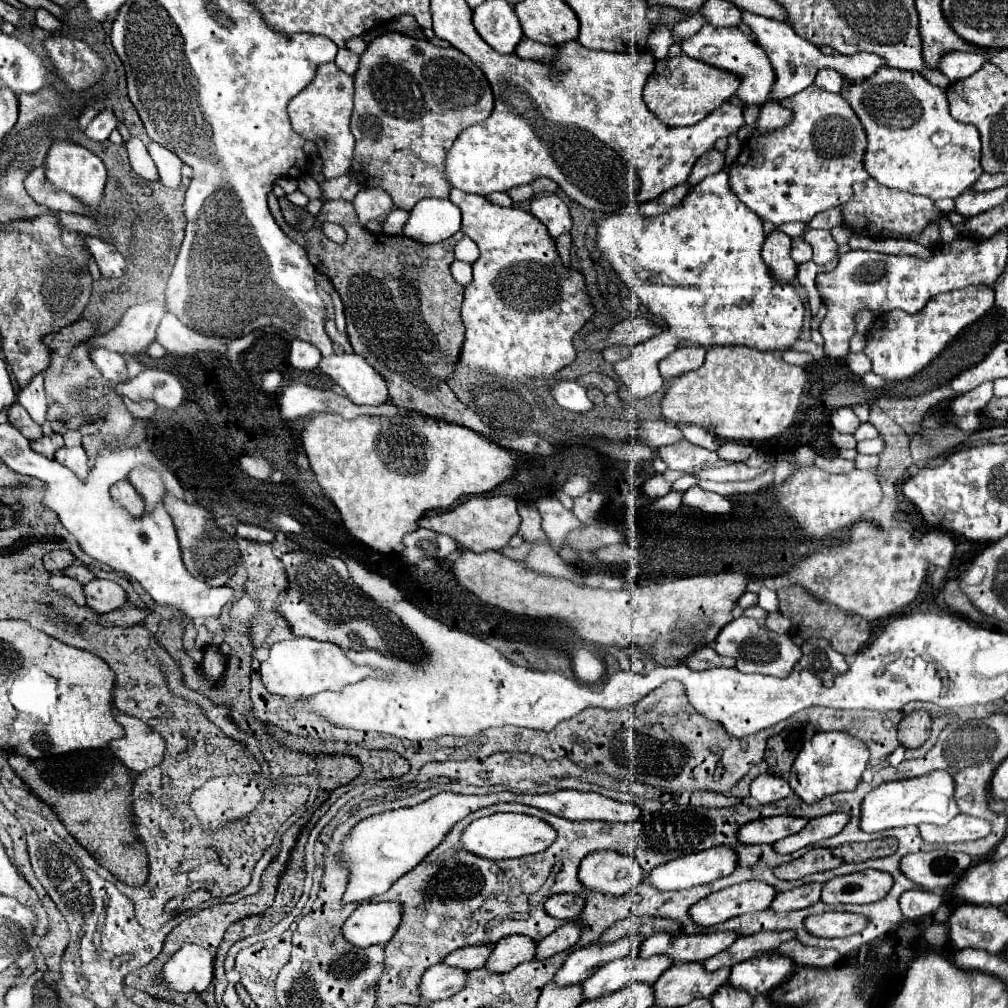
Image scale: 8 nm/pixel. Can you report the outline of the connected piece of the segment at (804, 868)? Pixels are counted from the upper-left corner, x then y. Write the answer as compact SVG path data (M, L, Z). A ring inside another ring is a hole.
M809 849L803 857L789 861L785 865L779 865L775 869L775 877L785 879L785 881L797 881L797 879L803 879L805 875L811 875L817 871L835 869L841 863L843 861L839 857L833 857L829 849Z

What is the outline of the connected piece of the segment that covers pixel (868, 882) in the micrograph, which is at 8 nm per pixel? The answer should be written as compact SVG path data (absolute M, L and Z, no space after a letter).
M867 869L823 883L821 901L827 905L865 905L883 899L891 887L893 879L889 873Z

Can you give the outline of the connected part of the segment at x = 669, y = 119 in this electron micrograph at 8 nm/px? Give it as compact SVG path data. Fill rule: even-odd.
M687 55L667 57L655 63L655 73L645 83L645 103L647 107L669 127L689 127L703 121L713 109L721 107L729 97L735 95L739 87L739 77L731 71L709 67L703 61L691 59Z

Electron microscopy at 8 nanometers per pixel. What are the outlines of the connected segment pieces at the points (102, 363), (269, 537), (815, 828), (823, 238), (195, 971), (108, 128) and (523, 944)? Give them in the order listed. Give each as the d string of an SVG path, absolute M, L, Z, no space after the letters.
M95 347L89 351L89 357L93 361L93 365L113 383L123 383L127 377L127 367L125 367L125 359L119 353L113 353L105 347Z
M237 525L237 537L249 539L249 541L265 541L271 543L275 539L275 533L269 533L269 529L255 527L255 525Z
M829 813L823 817L811 819L799 833L789 835L789 837L773 843L773 849L775 849L775 853L785 855L785 853L793 853L793 851L799 851L803 847L815 845L827 837L837 835L845 827L847 819L849 817L845 813Z
M811 229L805 233L805 241L813 247L813 263L825 265L829 259L837 257L837 243L831 239L829 231Z
M183 945L163 967L167 985L181 993L203 993L213 979L215 957L201 945Z
M103 111L99 113L85 129L85 135L91 139L91 141L97 141L97 143L103 143L109 139L111 131L117 127L117 117L111 113L111 111Z
M509 935L501 939L485 963L485 969L489 973L509 973L521 963L531 961L535 955L535 943L529 941L529 937L523 935Z

